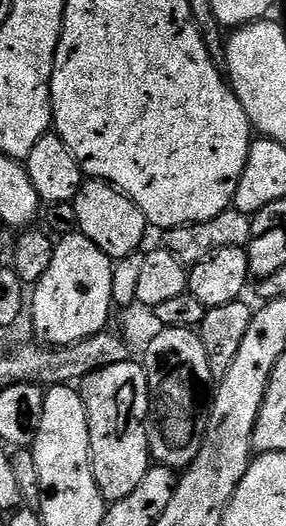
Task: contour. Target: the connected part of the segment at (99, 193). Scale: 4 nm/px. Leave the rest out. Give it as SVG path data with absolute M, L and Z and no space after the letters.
M100 180L86 181L73 197L72 204L78 231L85 234L87 240L91 240L91 244L99 247L107 257L114 260L126 258L128 254L136 254L142 249L141 241L147 231L143 212L116 186Z

